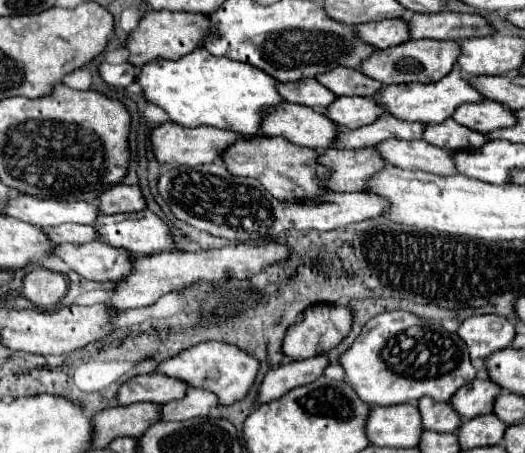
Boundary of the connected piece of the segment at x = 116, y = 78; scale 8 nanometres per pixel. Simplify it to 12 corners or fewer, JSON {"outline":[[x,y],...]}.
{"outline":[[130,63],[100,65],[108,85],[128,87],[136,81],[138,69]]}

